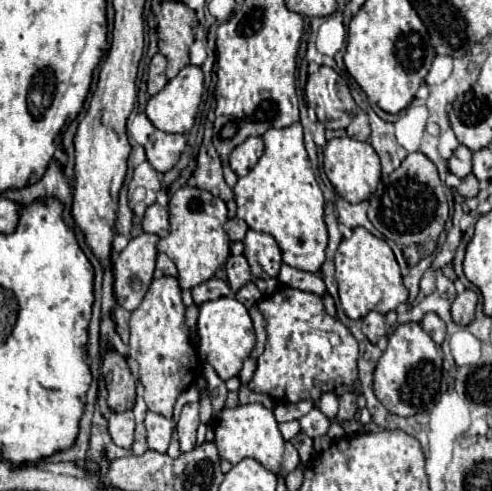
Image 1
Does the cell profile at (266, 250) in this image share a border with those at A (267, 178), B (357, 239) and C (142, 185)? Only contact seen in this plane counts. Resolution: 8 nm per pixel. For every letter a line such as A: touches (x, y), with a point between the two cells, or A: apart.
A: touches (273, 239)
B: apart
C: apart

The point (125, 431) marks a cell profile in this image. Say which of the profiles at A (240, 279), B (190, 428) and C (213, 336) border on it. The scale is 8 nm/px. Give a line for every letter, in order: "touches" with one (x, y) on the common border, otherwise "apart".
A: apart
B: apart
C: apart

